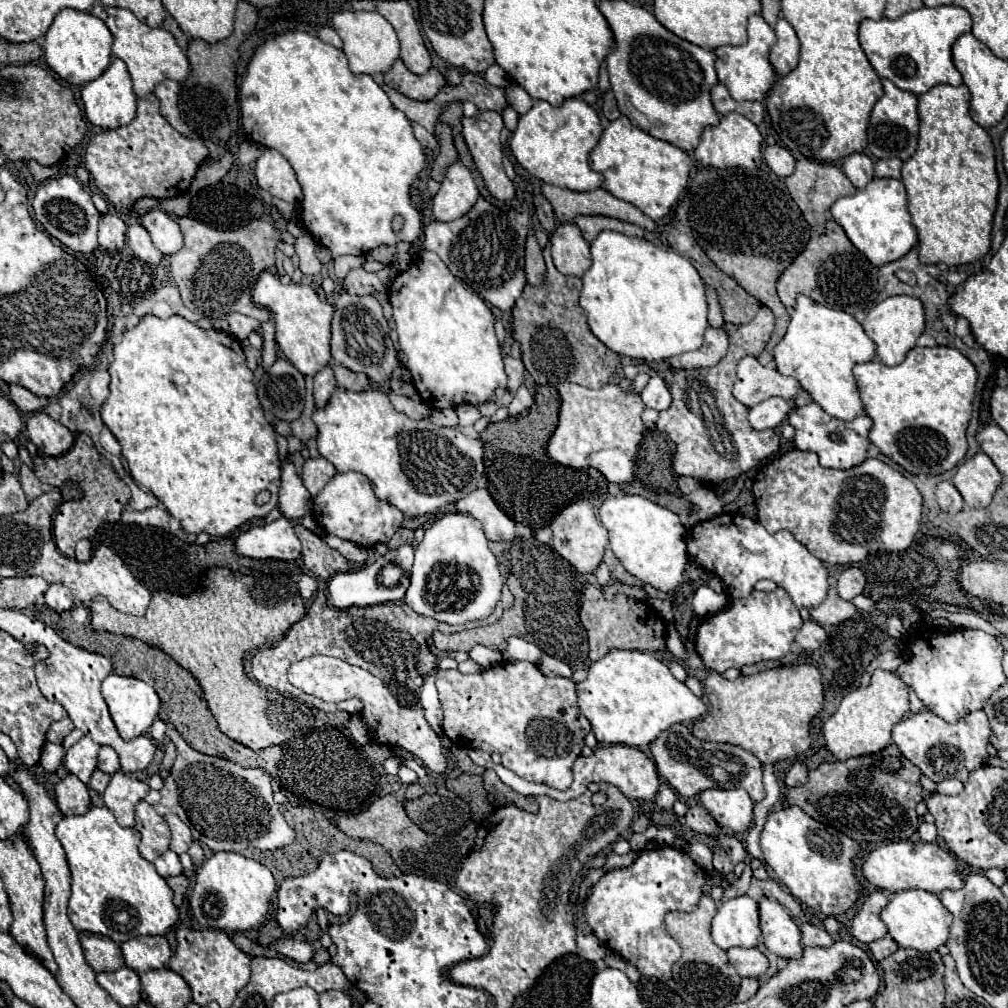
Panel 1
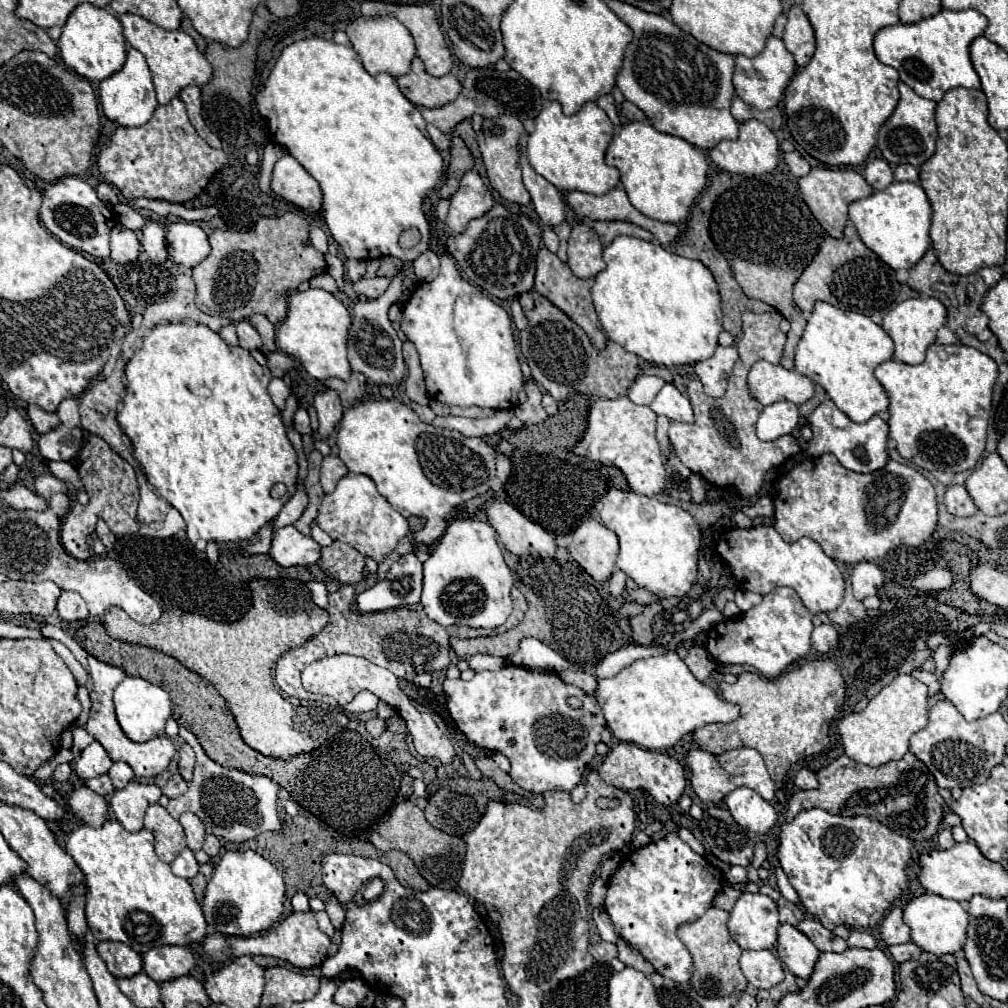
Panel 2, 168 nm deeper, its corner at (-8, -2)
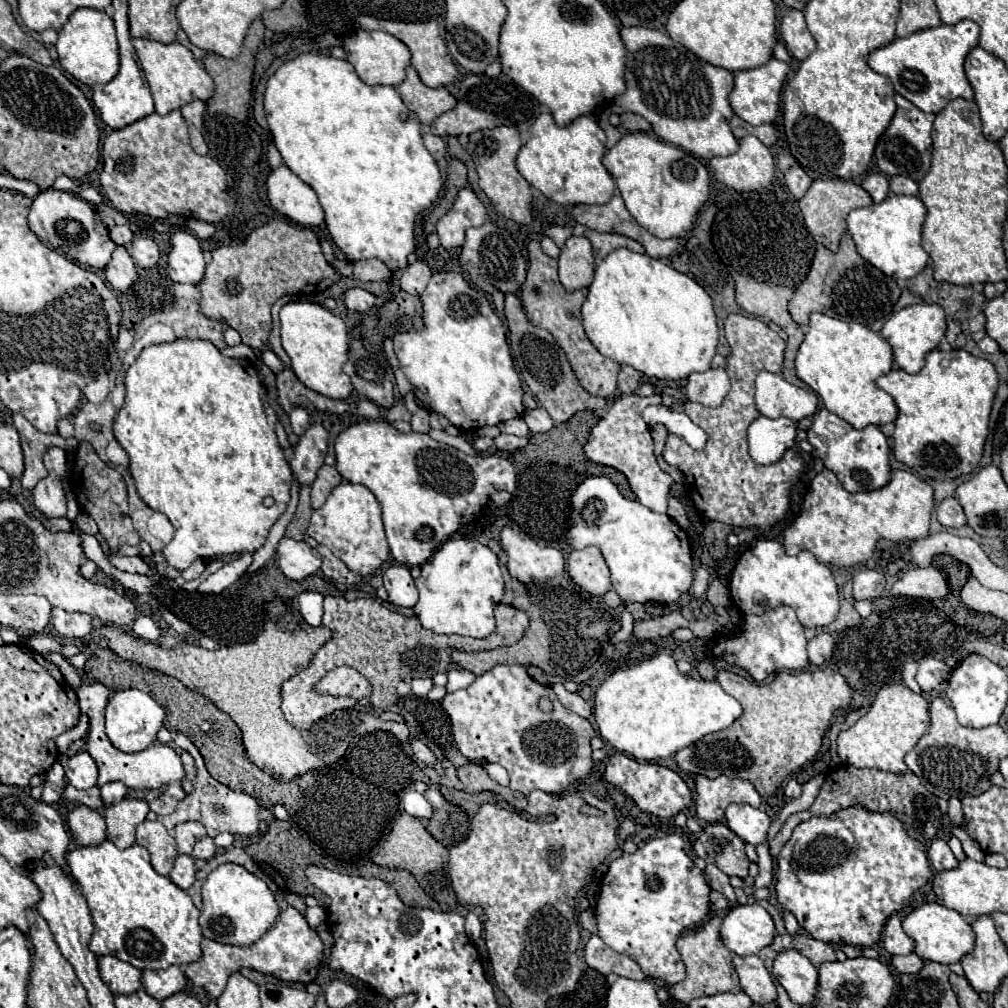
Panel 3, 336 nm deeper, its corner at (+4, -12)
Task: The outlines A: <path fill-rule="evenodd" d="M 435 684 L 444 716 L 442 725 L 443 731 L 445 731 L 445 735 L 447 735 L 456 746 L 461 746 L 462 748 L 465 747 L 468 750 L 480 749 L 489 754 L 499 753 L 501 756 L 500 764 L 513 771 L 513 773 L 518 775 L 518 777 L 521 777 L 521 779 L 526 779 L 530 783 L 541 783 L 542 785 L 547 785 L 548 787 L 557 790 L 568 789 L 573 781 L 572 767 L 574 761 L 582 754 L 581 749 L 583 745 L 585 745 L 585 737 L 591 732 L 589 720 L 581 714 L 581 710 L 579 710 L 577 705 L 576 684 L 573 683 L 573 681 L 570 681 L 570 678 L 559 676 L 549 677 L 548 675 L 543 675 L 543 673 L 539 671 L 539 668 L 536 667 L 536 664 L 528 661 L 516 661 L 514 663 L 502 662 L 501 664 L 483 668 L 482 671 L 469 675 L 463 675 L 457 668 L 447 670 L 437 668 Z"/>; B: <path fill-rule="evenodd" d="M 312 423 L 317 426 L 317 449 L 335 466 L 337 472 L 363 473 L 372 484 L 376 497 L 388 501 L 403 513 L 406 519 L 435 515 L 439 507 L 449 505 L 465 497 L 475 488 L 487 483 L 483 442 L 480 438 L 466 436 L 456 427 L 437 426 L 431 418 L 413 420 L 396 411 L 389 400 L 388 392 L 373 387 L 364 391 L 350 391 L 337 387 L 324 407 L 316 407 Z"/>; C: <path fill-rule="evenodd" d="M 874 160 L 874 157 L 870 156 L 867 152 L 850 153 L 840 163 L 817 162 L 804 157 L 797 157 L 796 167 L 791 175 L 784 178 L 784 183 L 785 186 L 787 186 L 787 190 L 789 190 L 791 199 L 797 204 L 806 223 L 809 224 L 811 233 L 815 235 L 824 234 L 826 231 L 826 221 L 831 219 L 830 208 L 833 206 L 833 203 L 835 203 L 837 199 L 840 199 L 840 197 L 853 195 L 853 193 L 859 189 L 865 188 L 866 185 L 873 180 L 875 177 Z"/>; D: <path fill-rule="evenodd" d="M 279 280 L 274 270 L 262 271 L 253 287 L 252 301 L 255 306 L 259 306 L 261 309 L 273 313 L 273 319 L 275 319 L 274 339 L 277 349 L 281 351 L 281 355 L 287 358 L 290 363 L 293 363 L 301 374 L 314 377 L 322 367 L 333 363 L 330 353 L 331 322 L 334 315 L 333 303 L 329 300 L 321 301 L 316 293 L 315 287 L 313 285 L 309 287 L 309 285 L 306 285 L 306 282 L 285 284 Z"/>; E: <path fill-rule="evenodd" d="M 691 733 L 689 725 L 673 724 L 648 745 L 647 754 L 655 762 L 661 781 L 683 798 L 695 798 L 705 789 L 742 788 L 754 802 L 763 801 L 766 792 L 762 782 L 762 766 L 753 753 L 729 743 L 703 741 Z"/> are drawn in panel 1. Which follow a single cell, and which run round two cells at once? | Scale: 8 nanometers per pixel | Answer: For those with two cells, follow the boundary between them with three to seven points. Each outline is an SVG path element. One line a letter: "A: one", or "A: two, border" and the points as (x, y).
A: one
B: one
C: two, border (839, 163), (838, 165), (846, 178), (857, 189)
D: one
E: one

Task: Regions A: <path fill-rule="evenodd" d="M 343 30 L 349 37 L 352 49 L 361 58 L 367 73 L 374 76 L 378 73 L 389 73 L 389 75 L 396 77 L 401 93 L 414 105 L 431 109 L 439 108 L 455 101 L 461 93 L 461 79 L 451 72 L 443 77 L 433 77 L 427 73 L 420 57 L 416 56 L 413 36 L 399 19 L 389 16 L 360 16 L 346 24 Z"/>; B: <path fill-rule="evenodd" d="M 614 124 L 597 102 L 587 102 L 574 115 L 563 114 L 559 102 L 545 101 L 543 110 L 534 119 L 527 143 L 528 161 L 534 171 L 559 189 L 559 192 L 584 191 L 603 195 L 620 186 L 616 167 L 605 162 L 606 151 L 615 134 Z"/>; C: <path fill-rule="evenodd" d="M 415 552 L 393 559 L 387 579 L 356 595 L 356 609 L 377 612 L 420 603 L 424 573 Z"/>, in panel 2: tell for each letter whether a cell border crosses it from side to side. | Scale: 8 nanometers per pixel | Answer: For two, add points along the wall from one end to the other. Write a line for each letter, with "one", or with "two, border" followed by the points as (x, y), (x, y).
A: two, border (415, 55), (411, 60), (408, 71), (396, 78)
B: one
C: one

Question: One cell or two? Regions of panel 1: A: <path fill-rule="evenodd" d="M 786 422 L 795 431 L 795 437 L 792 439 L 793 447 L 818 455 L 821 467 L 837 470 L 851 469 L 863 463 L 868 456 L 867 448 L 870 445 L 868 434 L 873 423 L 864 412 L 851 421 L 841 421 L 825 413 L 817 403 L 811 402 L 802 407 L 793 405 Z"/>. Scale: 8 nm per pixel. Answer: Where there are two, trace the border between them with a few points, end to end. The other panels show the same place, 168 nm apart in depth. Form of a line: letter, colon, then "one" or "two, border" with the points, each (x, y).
A: one

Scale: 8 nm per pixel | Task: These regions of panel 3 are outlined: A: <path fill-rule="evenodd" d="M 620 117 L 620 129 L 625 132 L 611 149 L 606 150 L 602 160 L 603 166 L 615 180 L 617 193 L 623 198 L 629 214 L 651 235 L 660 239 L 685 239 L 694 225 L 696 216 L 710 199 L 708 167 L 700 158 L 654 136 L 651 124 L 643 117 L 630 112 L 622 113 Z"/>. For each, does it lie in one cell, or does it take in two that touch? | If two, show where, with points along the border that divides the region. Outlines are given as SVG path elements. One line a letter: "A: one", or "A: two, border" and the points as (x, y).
A: two, border (625, 132), (641, 130), (652, 134)

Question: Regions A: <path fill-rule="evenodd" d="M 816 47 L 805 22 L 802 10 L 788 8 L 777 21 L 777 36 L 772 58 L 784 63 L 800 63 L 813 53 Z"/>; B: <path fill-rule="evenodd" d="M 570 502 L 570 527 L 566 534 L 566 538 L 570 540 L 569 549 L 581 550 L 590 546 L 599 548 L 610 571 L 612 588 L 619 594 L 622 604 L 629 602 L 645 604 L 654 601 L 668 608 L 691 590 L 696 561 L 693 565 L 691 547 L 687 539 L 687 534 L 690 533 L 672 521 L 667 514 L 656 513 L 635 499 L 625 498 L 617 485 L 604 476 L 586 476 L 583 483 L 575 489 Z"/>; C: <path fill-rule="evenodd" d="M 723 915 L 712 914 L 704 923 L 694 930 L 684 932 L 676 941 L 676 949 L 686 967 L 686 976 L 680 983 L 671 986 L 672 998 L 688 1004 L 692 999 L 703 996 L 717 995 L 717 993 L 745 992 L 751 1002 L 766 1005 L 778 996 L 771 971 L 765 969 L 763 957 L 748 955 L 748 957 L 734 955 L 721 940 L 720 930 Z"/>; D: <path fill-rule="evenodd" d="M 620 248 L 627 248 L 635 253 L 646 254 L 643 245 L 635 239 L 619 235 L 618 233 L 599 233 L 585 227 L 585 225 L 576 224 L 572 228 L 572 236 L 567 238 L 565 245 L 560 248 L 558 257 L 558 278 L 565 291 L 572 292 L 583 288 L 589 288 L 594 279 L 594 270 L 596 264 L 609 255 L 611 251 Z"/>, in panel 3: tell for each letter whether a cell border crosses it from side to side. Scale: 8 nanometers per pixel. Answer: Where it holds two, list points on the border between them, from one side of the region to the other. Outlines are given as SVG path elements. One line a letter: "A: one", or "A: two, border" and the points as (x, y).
A: two, border (777, 35), (786, 48), (793, 61)
B: one
C: two, border (733, 954), (731, 959), (732, 965), (738, 977), (741, 991)
D: two, border (572, 236), (581, 235), (589, 241), (593, 257), (597, 262)

